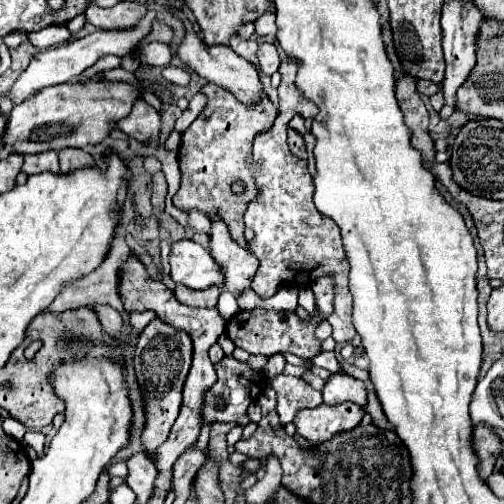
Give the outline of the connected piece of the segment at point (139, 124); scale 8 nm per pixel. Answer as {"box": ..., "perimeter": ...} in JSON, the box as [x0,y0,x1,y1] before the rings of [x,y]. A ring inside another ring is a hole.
{"box":[116,98,160,142],"perimeter":[[[138,98],[138,102],[132,106],[132,112],[126,118],[118,120],[116,128],[140,142],[148,140],[150,136],[158,138],[160,114],[150,104],[146,104],[142,98]]]}

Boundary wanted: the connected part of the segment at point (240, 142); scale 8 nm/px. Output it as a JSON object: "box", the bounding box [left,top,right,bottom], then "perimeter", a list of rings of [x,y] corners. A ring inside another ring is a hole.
{"box":[172,84,276,252],"perimeter":[[[204,84],[200,92],[206,96],[206,106],[192,126],[182,134],[182,144],[178,150],[182,184],[172,202],[184,212],[200,210],[206,216],[218,214],[222,222],[228,224],[230,236],[250,252],[244,238],[242,220],[246,204],[258,198],[258,186],[254,184],[254,176],[250,176],[250,144],[254,142],[256,134],[268,132],[268,128],[274,124],[276,108],[270,100],[258,104],[256,108],[246,108],[230,92],[216,84]],[[238,178],[246,184],[244,196],[234,196],[230,190],[232,182]]]}

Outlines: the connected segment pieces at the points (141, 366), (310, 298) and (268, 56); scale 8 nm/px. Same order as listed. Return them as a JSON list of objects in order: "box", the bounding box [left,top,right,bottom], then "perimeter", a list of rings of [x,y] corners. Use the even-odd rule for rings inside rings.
[{"box":[134,320,192,458],"perimeter":[[[162,320],[150,322],[140,332],[138,344],[134,348],[134,372],[140,384],[140,394],[144,400],[144,416],[146,416],[140,440],[152,458],[158,446],[166,442],[166,436],[170,436],[170,428],[178,418],[182,406],[182,386],[190,370],[190,362],[192,362],[192,342],[184,332],[172,328],[170,324],[164,324]]]},{"box":[298,286,316,314],"perimeter":[[[310,286],[300,288],[300,300],[298,300],[298,304],[300,304],[302,308],[306,308],[306,310],[308,310],[308,314],[314,314],[314,312],[316,312],[314,292],[312,292],[312,288],[310,288]]]},{"box":[258,44,280,76],"perimeter":[[[260,44],[258,60],[260,60],[260,70],[268,76],[272,76],[280,66],[280,56],[278,56],[274,44]]]}]

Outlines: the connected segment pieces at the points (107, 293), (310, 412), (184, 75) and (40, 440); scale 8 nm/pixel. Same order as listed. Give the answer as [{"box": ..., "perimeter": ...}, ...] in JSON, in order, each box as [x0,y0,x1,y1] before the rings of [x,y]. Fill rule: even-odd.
[{"box":[48,232,130,312],"perimeter":[[[116,232],[102,266],[90,276],[66,286],[62,294],[48,306],[48,310],[62,312],[70,308],[108,304],[118,312],[124,312],[124,304],[118,300],[118,264],[126,264],[126,256],[130,256],[130,248],[126,246],[122,232]]]},{"box":[298,404,364,444],"perimeter":[[[320,404],[316,408],[302,410],[302,432],[298,434],[312,444],[322,444],[332,436],[358,426],[362,416],[364,408],[358,408],[358,404]]]},{"box":[162,66,190,85],"perimeter":[[[167,66],[162,71],[162,76],[174,84],[186,85],[190,82],[190,73],[186,70],[180,67]]]},{"box":[22,430,44,454],"perimeter":[[[28,430],[22,440],[24,440],[28,446],[32,446],[38,454],[42,454],[42,450],[44,450],[44,434],[42,434],[42,432],[38,432],[38,430]]]}]

